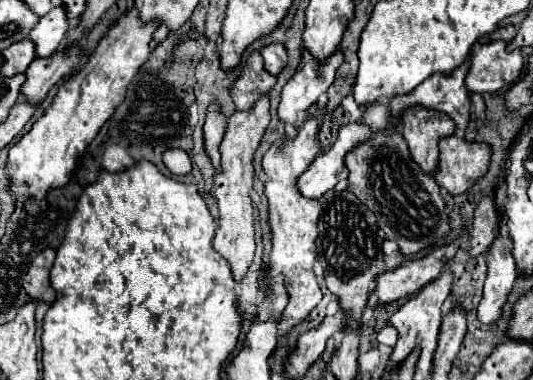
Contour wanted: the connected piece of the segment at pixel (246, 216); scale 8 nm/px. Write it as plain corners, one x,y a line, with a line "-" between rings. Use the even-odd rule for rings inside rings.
261,94
261,98
245,112
233,112
227,122
225,136
219,144
221,152
221,172
215,174
215,198
219,202
219,228
213,238
213,248
229,262
233,280
239,284
251,262
255,252
255,228
253,228
253,206
249,192
253,190
253,154
261,142
261,136
265,134
269,126
271,114
269,114
269,96

